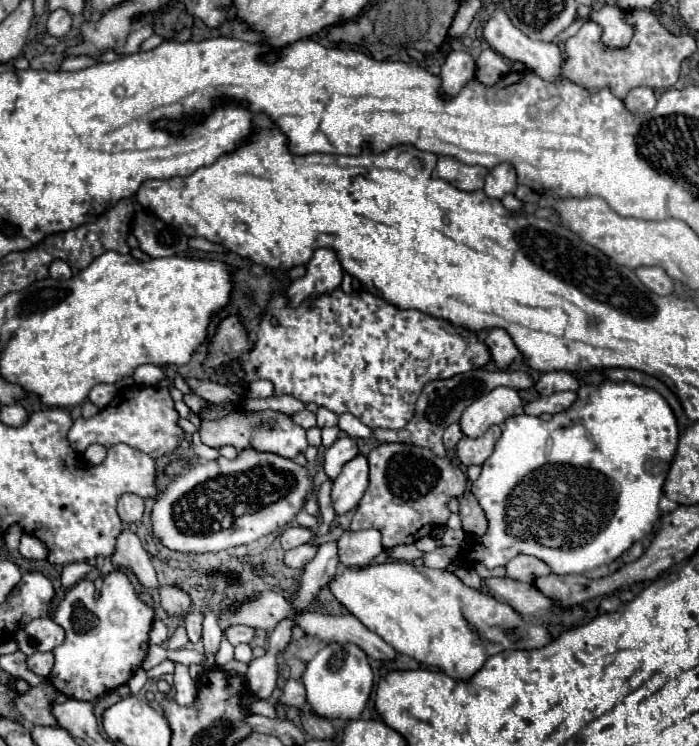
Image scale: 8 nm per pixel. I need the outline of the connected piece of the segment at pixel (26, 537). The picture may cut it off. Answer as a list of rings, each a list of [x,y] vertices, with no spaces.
[[[23,533],[21,537],[21,547],[19,547],[19,553],[27,559],[47,559],[49,557],[49,547],[37,539],[35,535],[29,535],[29,533]]]

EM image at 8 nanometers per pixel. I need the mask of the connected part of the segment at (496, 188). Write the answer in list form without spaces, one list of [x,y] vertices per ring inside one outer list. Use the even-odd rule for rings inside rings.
[[[497,165],[489,171],[483,189],[489,197],[501,199],[501,195],[513,193],[515,187],[517,187],[517,175],[513,165]]]

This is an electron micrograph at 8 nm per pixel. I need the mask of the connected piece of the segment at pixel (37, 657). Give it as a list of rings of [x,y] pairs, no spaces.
[[[35,653],[35,655],[27,657],[27,665],[37,675],[49,677],[49,673],[53,669],[53,653]]]

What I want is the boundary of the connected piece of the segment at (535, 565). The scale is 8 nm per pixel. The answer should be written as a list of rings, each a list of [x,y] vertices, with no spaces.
[[[517,555],[507,565],[507,577],[515,579],[515,581],[525,581],[525,583],[533,583],[535,577],[549,575],[549,573],[551,573],[551,569],[547,563],[543,563],[537,557],[529,557],[529,555]]]

